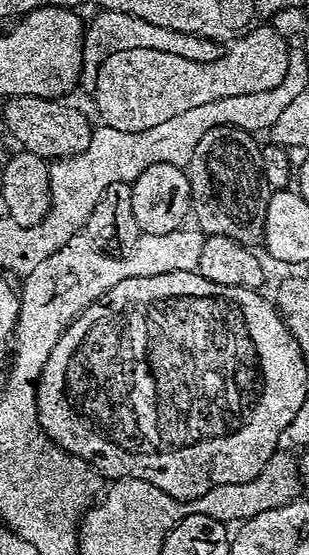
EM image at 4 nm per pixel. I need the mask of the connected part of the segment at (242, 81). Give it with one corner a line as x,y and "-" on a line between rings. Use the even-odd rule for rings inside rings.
270,24
255,25
235,37
238,39
227,54
211,62
148,47
128,48
103,57
102,67
94,78
94,102
98,105
101,121
112,128
120,128
120,132
144,132
172,120
172,116
200,108
200,104
224,100
224,96
271,90
284,80
292,57
286,43
287,35
278,30
273,30

